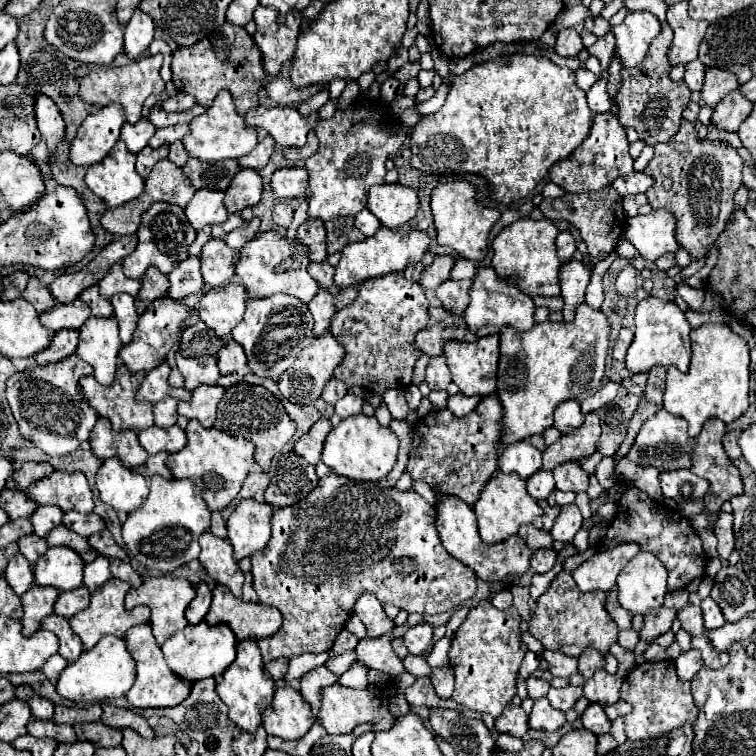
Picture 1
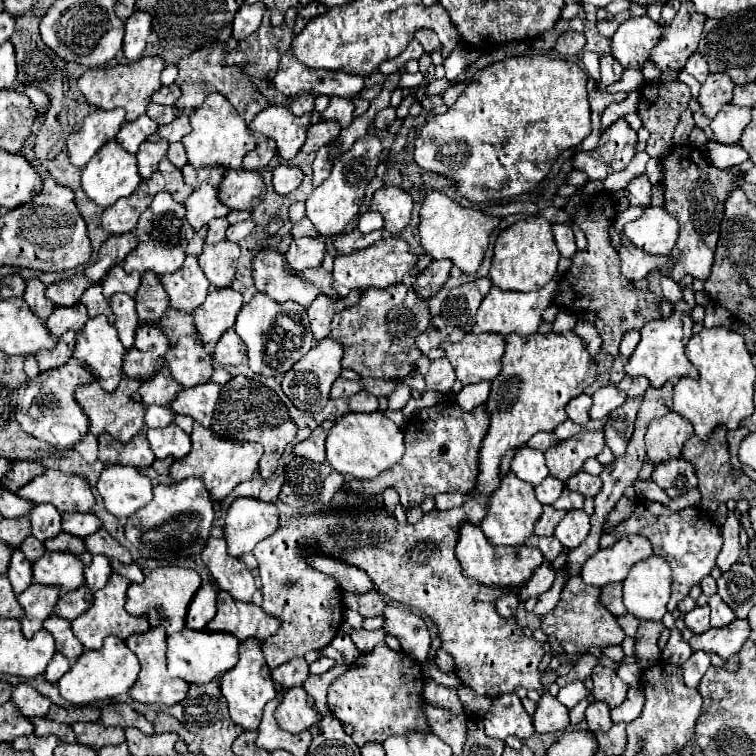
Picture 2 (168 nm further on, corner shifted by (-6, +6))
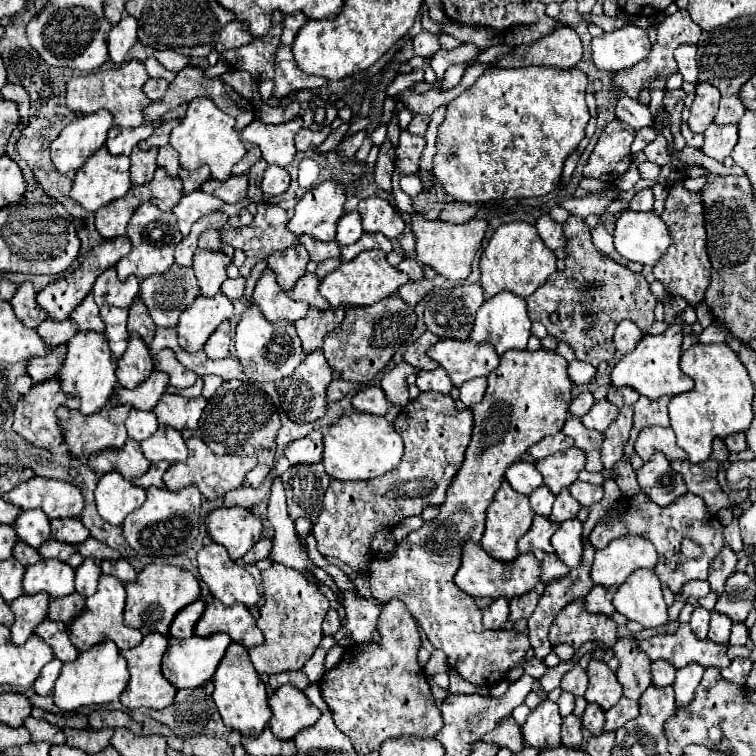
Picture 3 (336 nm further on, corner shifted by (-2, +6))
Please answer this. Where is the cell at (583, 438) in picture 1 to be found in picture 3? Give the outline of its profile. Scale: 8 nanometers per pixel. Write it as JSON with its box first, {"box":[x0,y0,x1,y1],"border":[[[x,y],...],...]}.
{"box":[535,446,585,494],"border":[[[573,446],[563,454],[539,460],[535,468],[543,474],[543,482],[553,490],[553,494],[559,494],[563,488],[569,488],[577,480],[577,474],[585,468],[585,452]]]}

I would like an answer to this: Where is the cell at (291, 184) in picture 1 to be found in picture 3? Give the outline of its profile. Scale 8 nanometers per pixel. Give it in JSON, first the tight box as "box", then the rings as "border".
{"box":[261,166,291,196],"border":[[[267,166],[261,188],[263,188],[265,196],[279,196],[279,194],[287,192],[289,182],[291,182],[291,176],[289,176],[289,172],[285,168]]]}

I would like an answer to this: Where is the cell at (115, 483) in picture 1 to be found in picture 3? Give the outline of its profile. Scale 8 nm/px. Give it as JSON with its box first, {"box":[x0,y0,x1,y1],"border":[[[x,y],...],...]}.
{"box":[95,472,145,526],"border":[[[107,472],[97,480],[95,500],[101,518],[113,526],[121,526],[125,516],[145,502],[145,490],[133,486],[121,474]]]}

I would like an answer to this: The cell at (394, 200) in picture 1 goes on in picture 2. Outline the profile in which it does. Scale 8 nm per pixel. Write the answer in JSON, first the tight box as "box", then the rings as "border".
{"box":[369,188,413,234],"border":[[[379,188],[373,194],[369,210],[379,212],[383,216],[383,220],[385,220],[383,228],[389,234],[397,234],[409,224],[413,200],[411,200],[411,194],[407,194],[399,188]]]}

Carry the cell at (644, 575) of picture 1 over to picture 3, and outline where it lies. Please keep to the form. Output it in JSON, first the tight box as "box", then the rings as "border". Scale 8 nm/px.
{"box":[613,570,667,628],"border":[[[635,570],[615,592],[613,606],[627,620],[639,622],[645,628],[667,622],[667,606],[663,602],[661,584],[653,570]]]}

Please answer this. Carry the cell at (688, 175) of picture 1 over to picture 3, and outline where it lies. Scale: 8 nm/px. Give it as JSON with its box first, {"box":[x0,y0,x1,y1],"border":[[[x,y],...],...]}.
{"box":[653,180,711,306],"border":[[[683,180],[669,186],[669,196],[665,200],[665,210],[661,214],[669,232],[671,246],[663,258],[653,266],[653,274],[661,280],[673,296],[683,296],[691,306],[703,300],[705,288],[711,276],[711,264],[707,258],[707,234],[705,234],[705,206],[699,192],[689,192]]]}

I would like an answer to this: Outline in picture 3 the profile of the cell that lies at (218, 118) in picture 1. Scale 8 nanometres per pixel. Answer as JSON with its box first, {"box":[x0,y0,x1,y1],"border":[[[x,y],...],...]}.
{"box":[169,98,247,180],"border":[[[195,98],[189,102],[187,114],[179,126],[173,128],[169,144],[179,152],[181,168],[195,170],[201,164],[207,164],[211,168],[211,176],[217,180],[227,180],[231,176],[233,164],[239,162],[247,152],[235,130],[235,120],[229,114],[221,112],[211,102],[211,98]]]}

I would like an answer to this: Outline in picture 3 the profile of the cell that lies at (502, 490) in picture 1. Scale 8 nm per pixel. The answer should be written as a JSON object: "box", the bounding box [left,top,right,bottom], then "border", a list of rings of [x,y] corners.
{"box":[481,480,535,562],"border":[[[503,480],[499,492],[495,494],[493,502],[489,504],[487,510],[487,528],[485,534],[481,538],[481,546],[487,554],[491,554],[493,558],[501,560],[501,562],[511,562],[517,558],[519,548],[517,548],[517,540],[529,530],[531,522],[533,522],[535,512],[529,506],[529,498],[525,494],[519,494],[511,488],[511,484],[507,480]]]}

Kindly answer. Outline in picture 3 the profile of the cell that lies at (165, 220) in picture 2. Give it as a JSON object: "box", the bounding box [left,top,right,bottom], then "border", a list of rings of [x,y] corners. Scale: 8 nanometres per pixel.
{"box":[117,202,181,280],"border":[[[141,202],[127,226],[127,236],[131,240],[131,252],[125,256],[117,266],[117,274],[121,280],[125,280],[129,274],[135,274],[137,278],[147,278],[153,274],[163,274],[173,264],[173,250],[181,242],[179,226],[175,222],[173,212],[161,212],[153,202]]]}

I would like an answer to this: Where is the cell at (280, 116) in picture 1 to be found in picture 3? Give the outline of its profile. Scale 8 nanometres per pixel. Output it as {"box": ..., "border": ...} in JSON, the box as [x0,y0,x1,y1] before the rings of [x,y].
{"box":[241,116,303,168],"border":[[[295,116],[285,124],[265,124],[261,120],[255,120],[243,128],[241,140],[259,146],[267,164],[285,168],[297,154],[293,138],[299,128],[303,128],[301,116]]]}

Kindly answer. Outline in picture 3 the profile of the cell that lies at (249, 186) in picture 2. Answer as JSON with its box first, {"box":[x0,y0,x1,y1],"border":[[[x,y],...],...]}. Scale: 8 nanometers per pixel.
{"box":[201,176,249,204],"border":[[[231,176],[223,182],[211,178],[207,182],[207,186],[201,186],[203,192],[217,196],[219,200],[223,200],[227,204],[237,204],[237,202],[245,200],[247,188],[249,188],[249,176]]]}

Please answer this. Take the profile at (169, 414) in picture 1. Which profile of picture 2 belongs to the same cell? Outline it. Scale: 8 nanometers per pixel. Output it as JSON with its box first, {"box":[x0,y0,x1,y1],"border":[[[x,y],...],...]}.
{"box":[145,406,173,428],"border":[[[147,406],[145,408],[145,428],[165,428],[173,422],[173,412],[169,406]]]}

